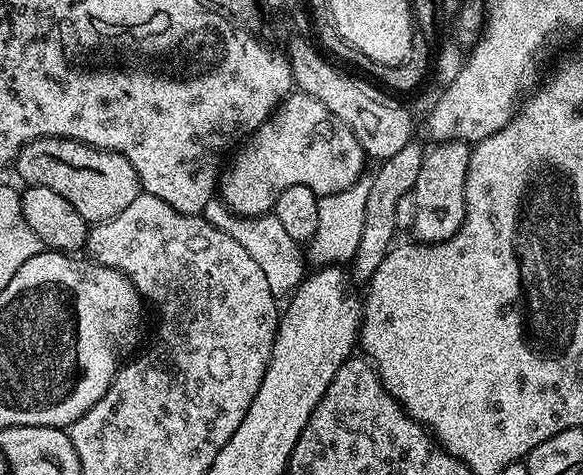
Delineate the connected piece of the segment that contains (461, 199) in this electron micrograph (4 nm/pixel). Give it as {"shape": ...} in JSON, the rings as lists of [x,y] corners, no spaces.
{"shape":[[[439,141],[425,150],[423,166],[414,185],[416,199],[416,217],[413,236],[419,242],[431,245],[437,241],[447,241],[460,231],[466,214],[466,176],[470,162],[471,146],[465,141]]]}

